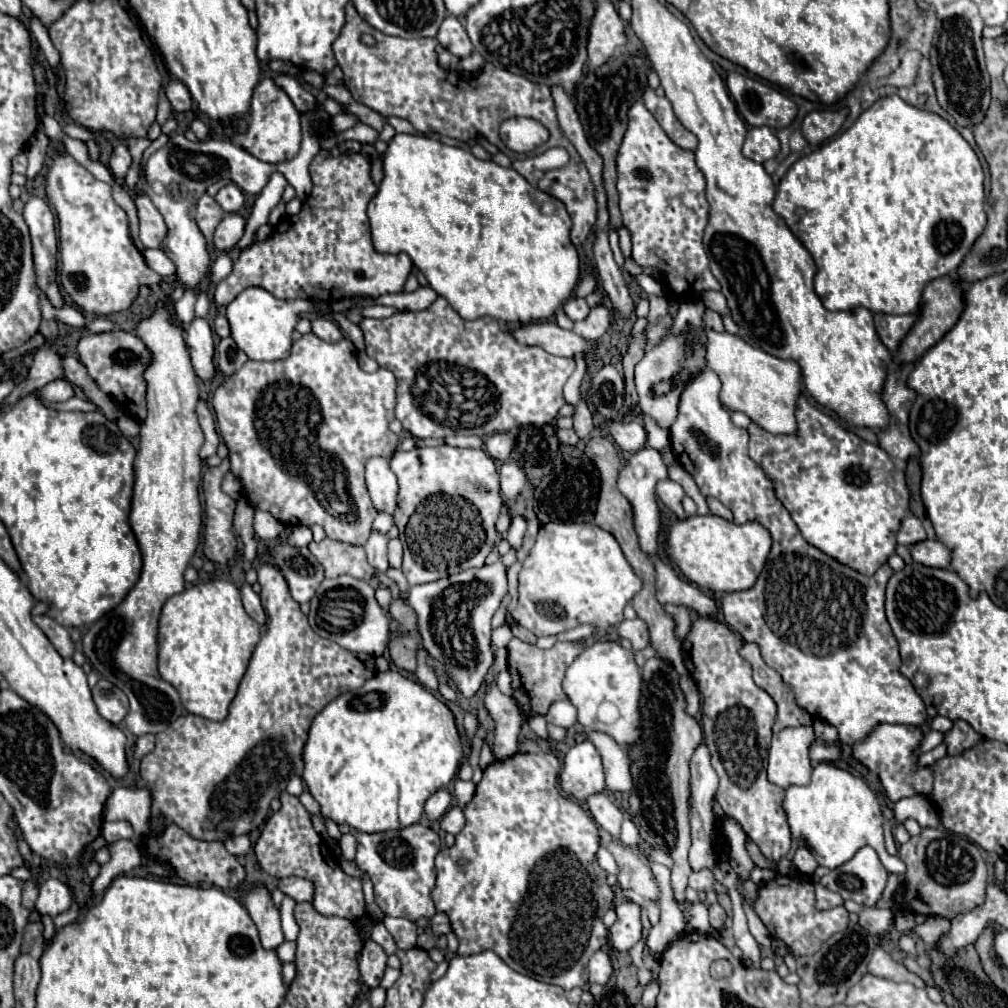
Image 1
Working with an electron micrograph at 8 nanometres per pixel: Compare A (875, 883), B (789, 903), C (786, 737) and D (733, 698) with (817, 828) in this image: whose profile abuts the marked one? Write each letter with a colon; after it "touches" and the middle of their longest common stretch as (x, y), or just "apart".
A: touches (856, 852)
B: apart
C: touches (805, 784)
D: touches (786, 817)

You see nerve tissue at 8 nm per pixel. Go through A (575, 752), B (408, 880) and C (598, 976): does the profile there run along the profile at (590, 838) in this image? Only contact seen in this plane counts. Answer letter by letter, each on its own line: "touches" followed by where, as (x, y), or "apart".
A: touches (559, 787)
B: touches (435, 879)
C: touches (587, 964)

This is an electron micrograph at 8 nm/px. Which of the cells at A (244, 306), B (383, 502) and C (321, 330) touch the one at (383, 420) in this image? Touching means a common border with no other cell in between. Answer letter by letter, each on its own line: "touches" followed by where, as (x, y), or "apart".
A: touches (273, 360)
B: touches (365, 479)
C: touches (326, 340)

